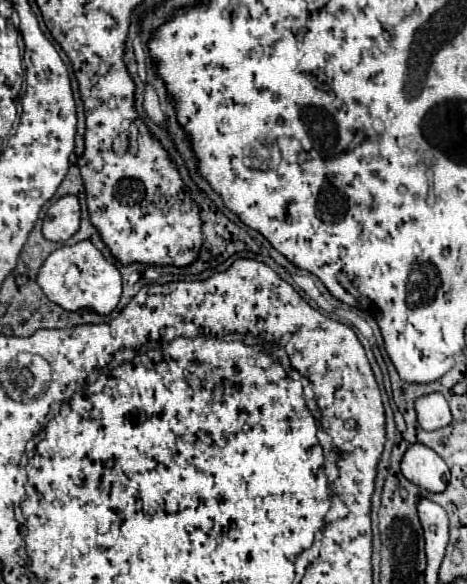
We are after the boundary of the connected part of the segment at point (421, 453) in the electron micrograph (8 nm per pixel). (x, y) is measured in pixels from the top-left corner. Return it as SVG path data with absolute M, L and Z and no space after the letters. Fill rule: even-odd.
M414 443L408 447L402 457L400 469L408 481L432 493L444 491L450 479L448 465L442 461L442 457L422 443Z

